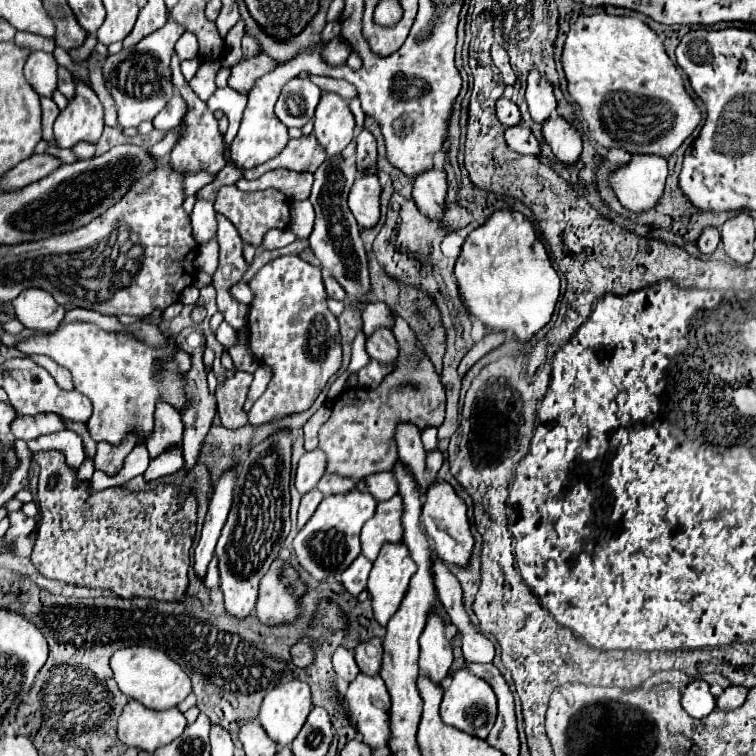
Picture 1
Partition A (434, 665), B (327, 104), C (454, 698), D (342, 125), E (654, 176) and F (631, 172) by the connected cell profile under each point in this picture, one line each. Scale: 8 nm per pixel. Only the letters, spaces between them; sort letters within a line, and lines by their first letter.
A
B D
C
E F

